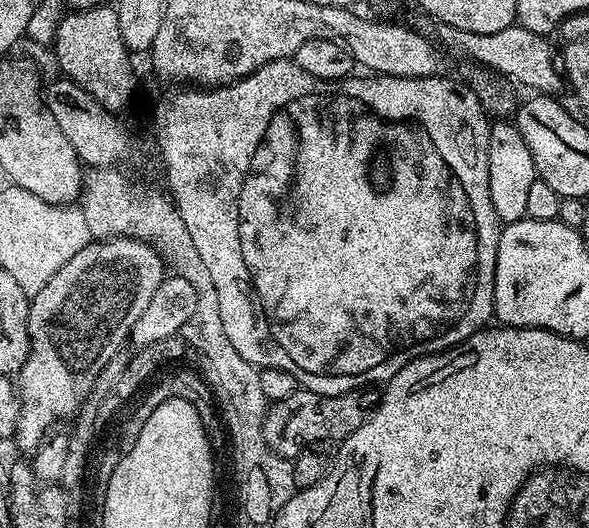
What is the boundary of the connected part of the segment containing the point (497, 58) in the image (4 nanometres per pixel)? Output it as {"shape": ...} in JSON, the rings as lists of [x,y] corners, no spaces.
{"shape":[[[435,22],[433,38],[439,46],[445,50],[449,49],[464,57],[468,57],[479,66],[486,66],[506,78],[517,81],[532,88],[532,91],[556,95],[564,87],[564,79],[556,64],[556,57],[552,55],[552,49],[548,46],[549,40],[542,35],[532,33],[531,30],[524,29],[515,23],[507,29],[502,29],[497,33],[471,33],[464,29],[458,29],[447,23]]]}

